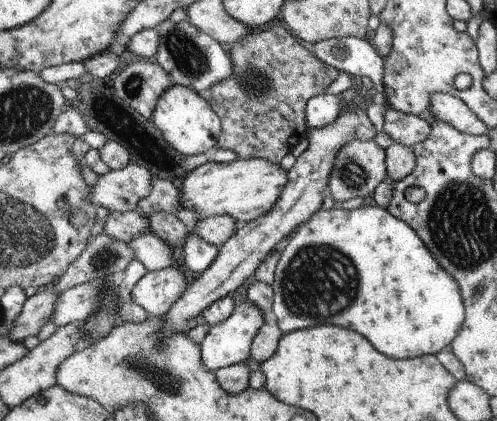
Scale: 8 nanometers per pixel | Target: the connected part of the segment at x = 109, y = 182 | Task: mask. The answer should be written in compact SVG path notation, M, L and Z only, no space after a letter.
M136 164L99 175L92 186L91 204L120 213L138 210L138 202L149 194L152 178L145 167Z

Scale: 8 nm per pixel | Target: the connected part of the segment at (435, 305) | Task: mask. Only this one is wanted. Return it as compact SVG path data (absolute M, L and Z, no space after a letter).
M371 200L356 208L356 210L344 210L344 208L336 207L330 210L322 208L312 214L306 223L298 226L280 249L275 268L275 280L271 288L273 289L271 319L283 334L320 326L320 324L336 324L336 327L352 328L353 332L360 332L362 336L368 336L368 340L372 340L372 344L376 344L376 348L380 348L380 352L384 352L386 356L390 356L392 359L410 359L423 355L436 355L439 351L448 349L452 340L456 339L458 332L461 330L465 318L465 309L456 280L453 280L452 276L449 276L436 263L428 248L422 243L416 232L408 227L407 223L395 218L387 209L381 208Z

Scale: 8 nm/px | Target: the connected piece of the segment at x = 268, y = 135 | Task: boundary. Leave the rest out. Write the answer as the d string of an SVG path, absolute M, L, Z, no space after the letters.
M275 23L260 30L252 30L246 38L233 44L230 53L232 61L235 62L234 75L215 84L210 90L211 108L222 120L222 135L214 149L232 150L237 159L259 157L278 165L309 134L306 132L307 116L304 116L306 102L310 102L316 94L325 93L336 80L338 70L314 58L308 48L304 48L284 26Z

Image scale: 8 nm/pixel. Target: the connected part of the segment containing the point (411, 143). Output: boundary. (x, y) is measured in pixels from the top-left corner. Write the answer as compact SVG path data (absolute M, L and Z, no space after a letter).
M386 102L384 106L384 131L392 137L392 140L406 147L414 147L428 139L431 125L424 118L398 111Z

